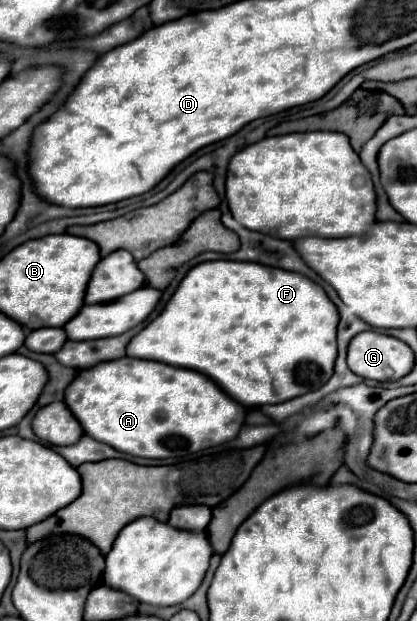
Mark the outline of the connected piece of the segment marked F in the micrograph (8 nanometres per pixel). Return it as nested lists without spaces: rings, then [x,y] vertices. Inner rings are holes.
[[[215,260],[195,266],[183,278],[165,310],[129,342],[127,356],[203,372],[245,408],[279,404],[321,388],[333,376],[337,322],[339,312],[335,304],[307,276],[257,262]]]

